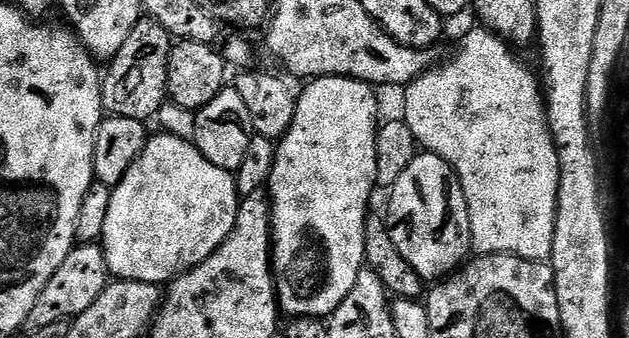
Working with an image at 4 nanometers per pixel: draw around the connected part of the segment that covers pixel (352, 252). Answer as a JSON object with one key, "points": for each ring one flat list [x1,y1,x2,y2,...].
{"points":[[316,78,310,86,301,91,298,96,298,107,294,123,289,132,277,143,277,155,274,170,268,183,268,194,272,199,272,225,274,227,274,245,272,247,272,261,274,263,274,286,278,289,278,305,283,315,291,314,294,320,326,320,334,314,340,304,352,292,360,272,364,269,366,251,368,249,368,225,366,226,366,209,370,206,370,197,378,186,376,172,376,140,378,139,378,98,375,87,367,82,358,82,355,78]]}

